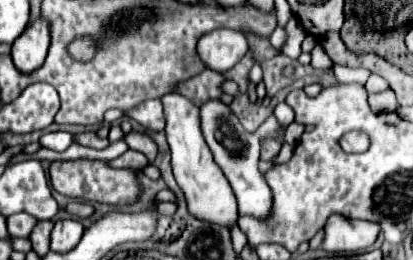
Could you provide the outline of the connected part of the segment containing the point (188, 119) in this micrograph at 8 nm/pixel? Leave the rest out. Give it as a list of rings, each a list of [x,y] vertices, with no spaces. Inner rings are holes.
[[[165,94],[161,98],[165,110],[165,134],[171,150],[173,174],[181,190],[185,192],[189,212],[201,220],[231,226],[237,220],[237,200],[229,182],[225,180],[221,168],[213,162],[209,146],[199,128],[199,108],[179,94]]]

